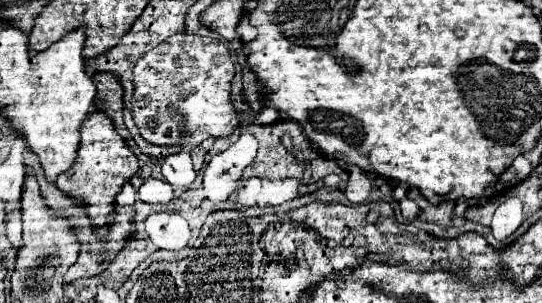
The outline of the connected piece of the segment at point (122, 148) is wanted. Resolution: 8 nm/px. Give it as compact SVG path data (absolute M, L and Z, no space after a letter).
M91 111L81 123L81 143L75 157L75 163L69 171L63 171L57 177L57 187L71 197L79 197L77 201L87 205L87 215L95 227L109 223L107 215L113 211L115 195L119 189L139 171L139 163L127 141L117 133L111 117L105 111Z

